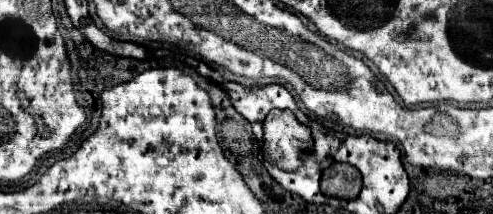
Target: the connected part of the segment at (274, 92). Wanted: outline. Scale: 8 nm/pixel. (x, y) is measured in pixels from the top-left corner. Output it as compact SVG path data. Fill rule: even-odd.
M228 82L224 90L230 96L232 106L252 124L262 126L262 120L272 108L286 108L286 88L280 84L246 88L236 82Z

